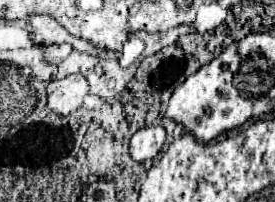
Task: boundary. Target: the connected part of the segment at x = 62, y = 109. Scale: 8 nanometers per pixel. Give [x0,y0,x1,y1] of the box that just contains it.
[46,73,90,115]

